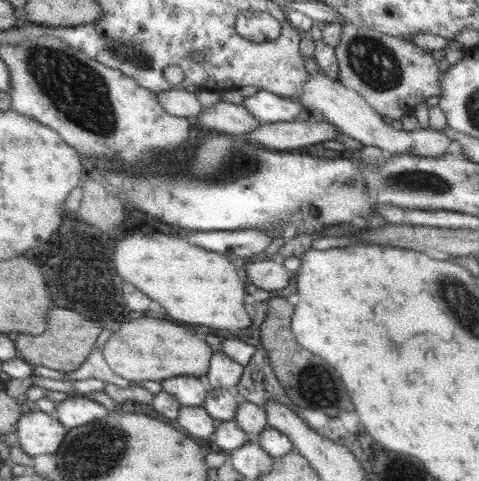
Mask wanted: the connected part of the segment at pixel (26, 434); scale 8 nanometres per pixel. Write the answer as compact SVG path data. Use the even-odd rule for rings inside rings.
M35 409L20 420L21 447L33 458L40 455L57 455L62 449L69 428L49 412Z

